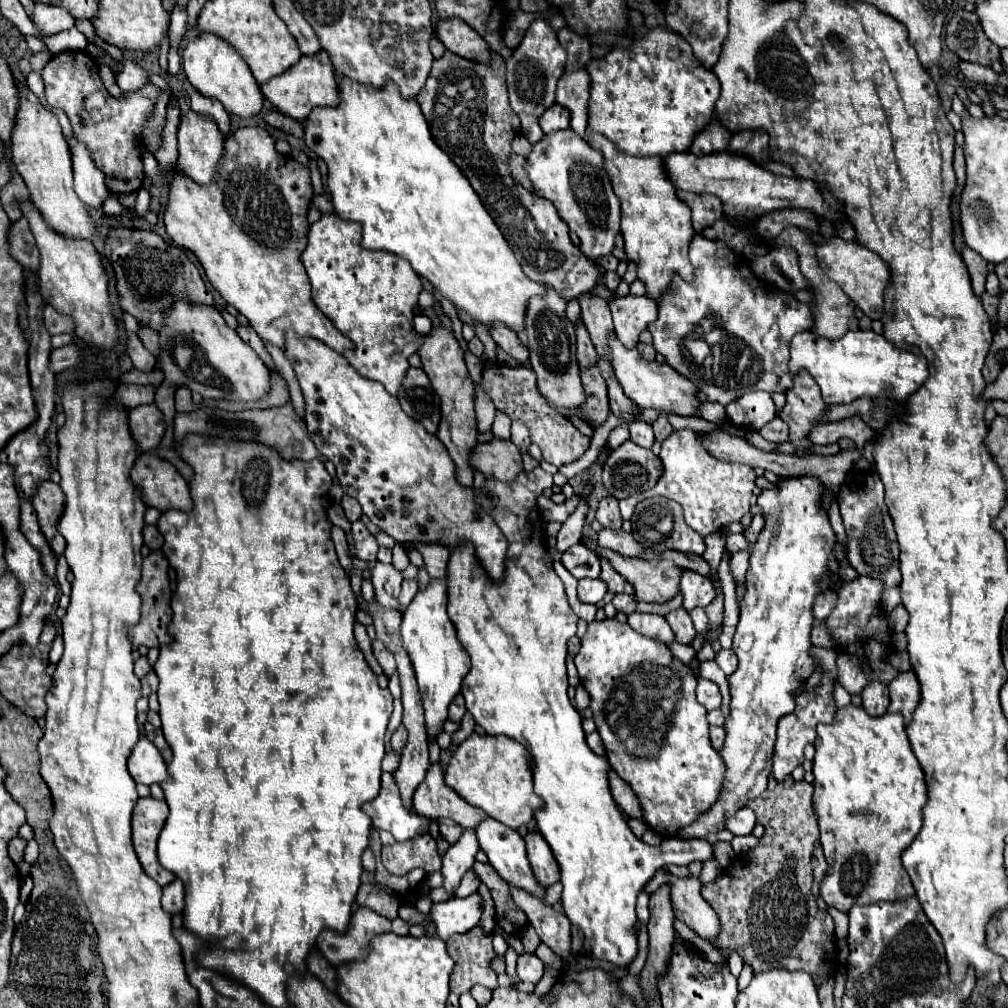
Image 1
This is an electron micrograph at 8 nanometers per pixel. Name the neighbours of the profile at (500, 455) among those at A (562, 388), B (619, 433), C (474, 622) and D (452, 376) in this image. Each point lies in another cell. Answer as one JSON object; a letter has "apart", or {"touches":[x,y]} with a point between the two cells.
{"A":"apart","B":"apart","C":{"touches":[504,481]},"D":{"touches":[470,457]}}

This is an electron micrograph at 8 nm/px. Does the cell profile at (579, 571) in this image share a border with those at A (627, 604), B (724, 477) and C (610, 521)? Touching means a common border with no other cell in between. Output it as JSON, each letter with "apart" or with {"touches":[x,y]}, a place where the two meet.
{"A":"apart","B":"apart","C":"apart"}

